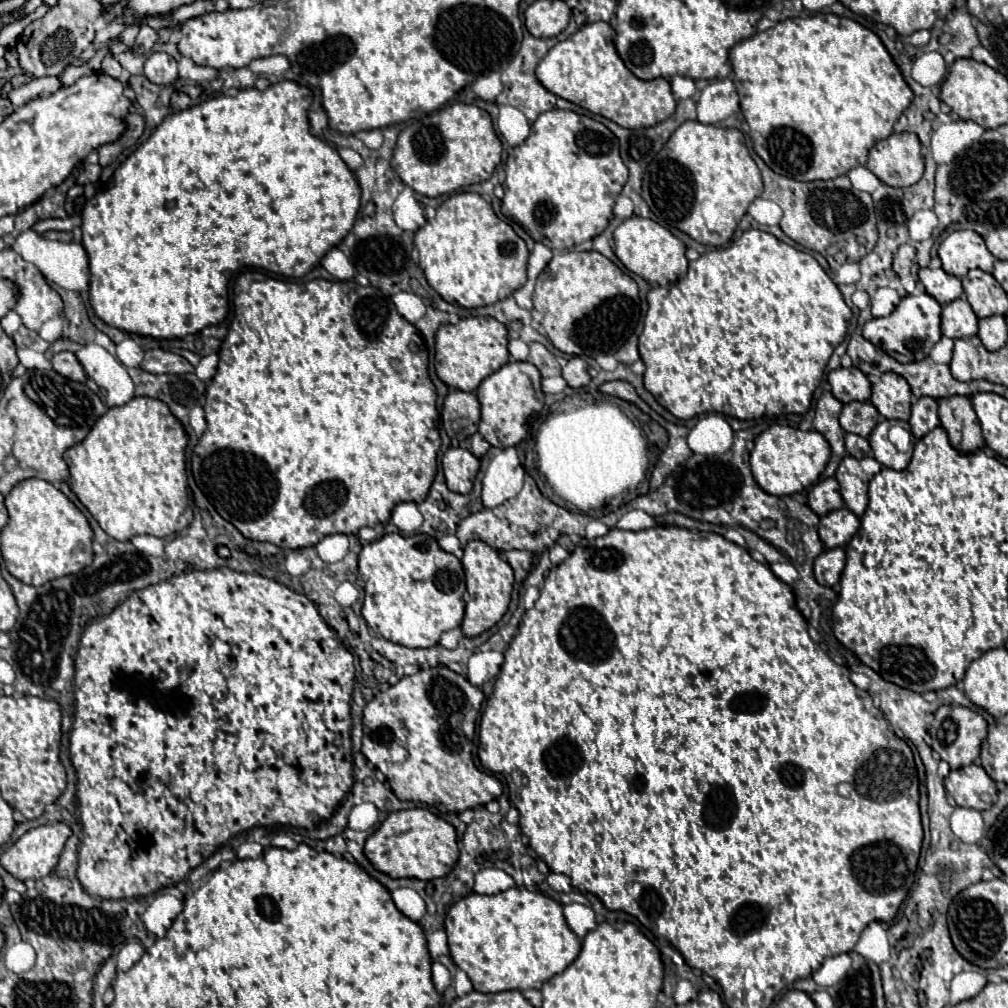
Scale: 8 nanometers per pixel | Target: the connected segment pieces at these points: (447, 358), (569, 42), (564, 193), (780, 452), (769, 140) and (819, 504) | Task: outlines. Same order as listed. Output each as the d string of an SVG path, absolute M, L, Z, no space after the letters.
M471 316L463 318L457 324L445 324L437 332L435 346L435 372L437 376L453 388L475 392L483 378L499 370L509 360L507 350L507 326L497 322L491 316Z
M607 22L585 24L571 38L559 42L537 66L539 82L553 94L573 104L601 114L623 128L651 128L673 116L677 100L665 78L641 80L619 58L615 50L615 30Z
M573 110L543 112L531 124L529 138L511 148L505 172L503 214L553 250L567 250L599 236L609 216L613 218L615 198L627 182L627 166L619 156L615 134Z
M773 424L755 440L755 448L751 452L751 470L757 484L765 492L773 496L789 496L795 492L809 490L819 480L819 474L825 470L829 456L831 446L823 434L815 430L803 432L799 428Z
M817 14L817 16L809 16L809 18L797 18L797 22L795 20L777 22L773 28L769 28L765 32L757 32L755 36L735 44L729 52L729 58L733 64L733 72L735 72L735 86L737 86L737 92L741 98L741 112L749 124L749 136L753 140L753 150L763 158L763 162L773 172L793 178L793 180L801 180L801 182L829 180L829 178L847 174L855 166L863 166L867 162L867 156L869 156L869 150L873 148L873 144L887 138L889 134L893 134L893 124L899 120L899 116L905 112L905 108L913 100L913 92L911 92L909 84L905 82L901 70L893 62L891 54L887 52L885 44L881 42L881 38L873 30L861 26L859 22L855 22L851 18L841 18L835 14Z
M825 478L821 482L817 482L809 492L807 492L807 504L809 508L819 514L825 516L831 510L843 508L843 498L839 494L839 484L835 478Z

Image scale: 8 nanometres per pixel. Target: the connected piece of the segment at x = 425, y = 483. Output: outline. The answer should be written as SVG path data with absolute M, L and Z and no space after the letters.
M247 270L239 274L233 292L235 318L229 326L227 338L221 342L219 368L205 394L207 430L195 446L195 454L191 458L195 482L207 500L211 500L215 510L249 540L271 542L279 548L307 548L315 546L323 536L329 534L357 534L363 526L375 528L377 524L387 524L391 510L399 502L423 502L435 478L437 452L441 448L441 436L436 426L439 419L437 392L427 372L429 352L425 342L419 330L397 312L393 300L381 294L381 290L373 286L361 286L355 280L329 282L319 278L299 284L269 278L259 270Z

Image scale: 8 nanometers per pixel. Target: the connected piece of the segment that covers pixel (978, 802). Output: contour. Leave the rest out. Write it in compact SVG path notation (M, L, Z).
M977 764L951 770L945 778L945 788L955 798L955 802L965 808L989 810L997 802L995 782Z

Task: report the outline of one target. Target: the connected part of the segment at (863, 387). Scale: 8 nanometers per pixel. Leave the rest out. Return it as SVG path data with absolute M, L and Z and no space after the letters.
M855 366L837 368L837 370L829 372L829 384L831 384L833 396L843 404L849 404L853 400L863 402L863 400L869 400L869 396L871 396L871 382Z

